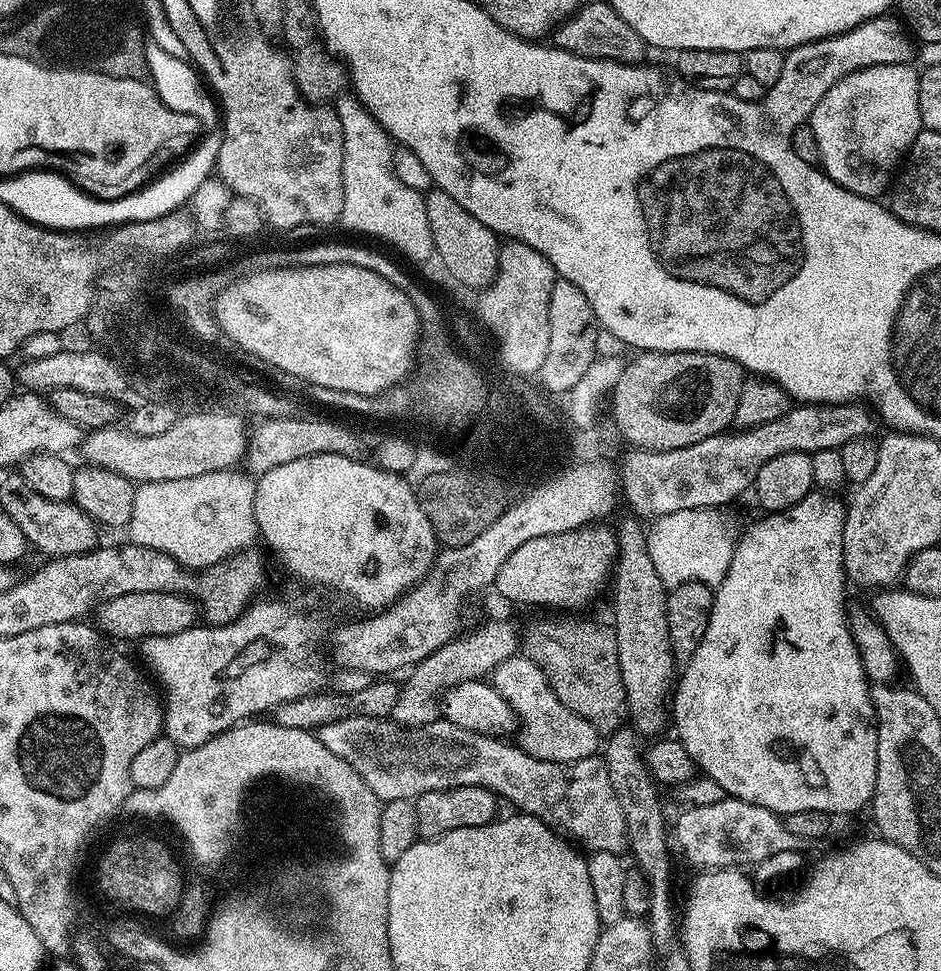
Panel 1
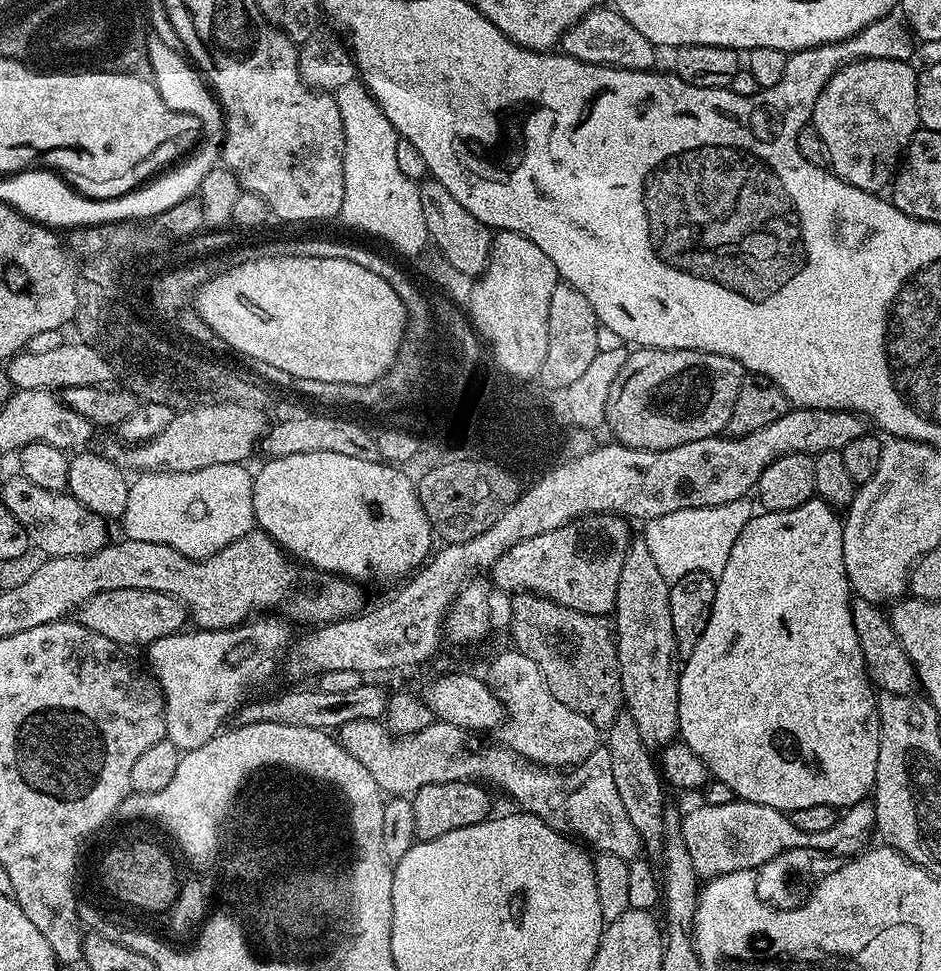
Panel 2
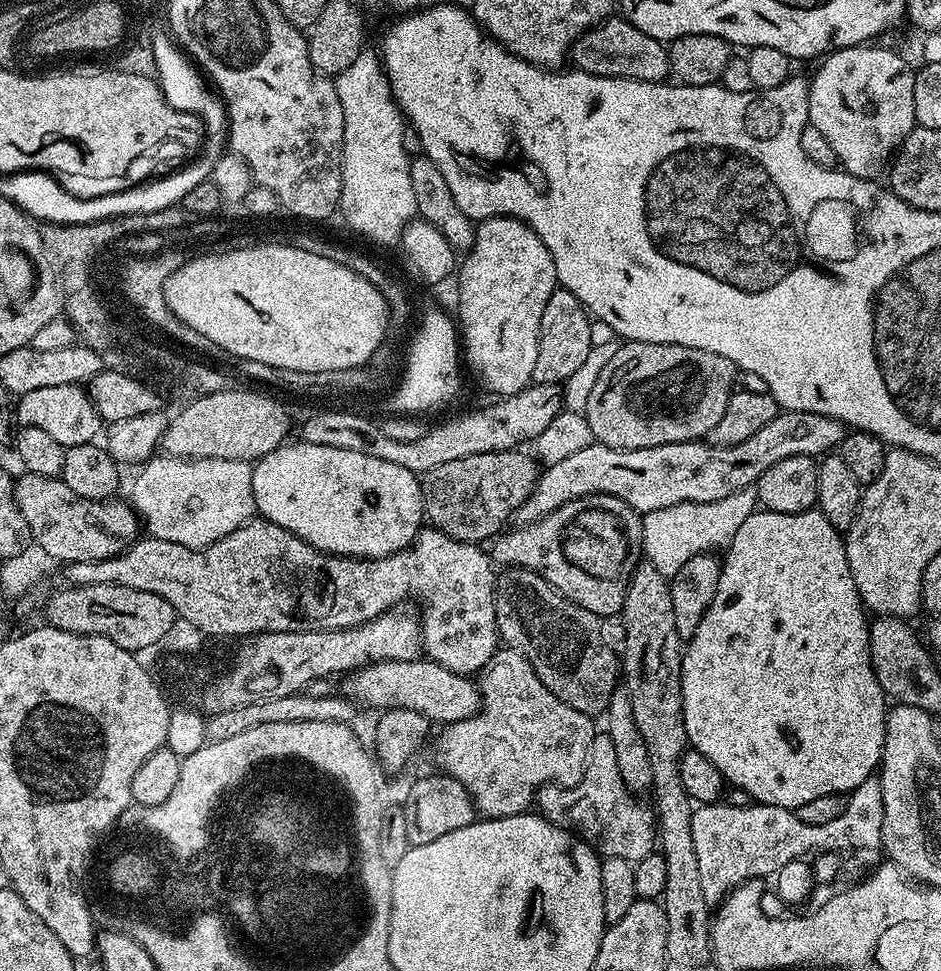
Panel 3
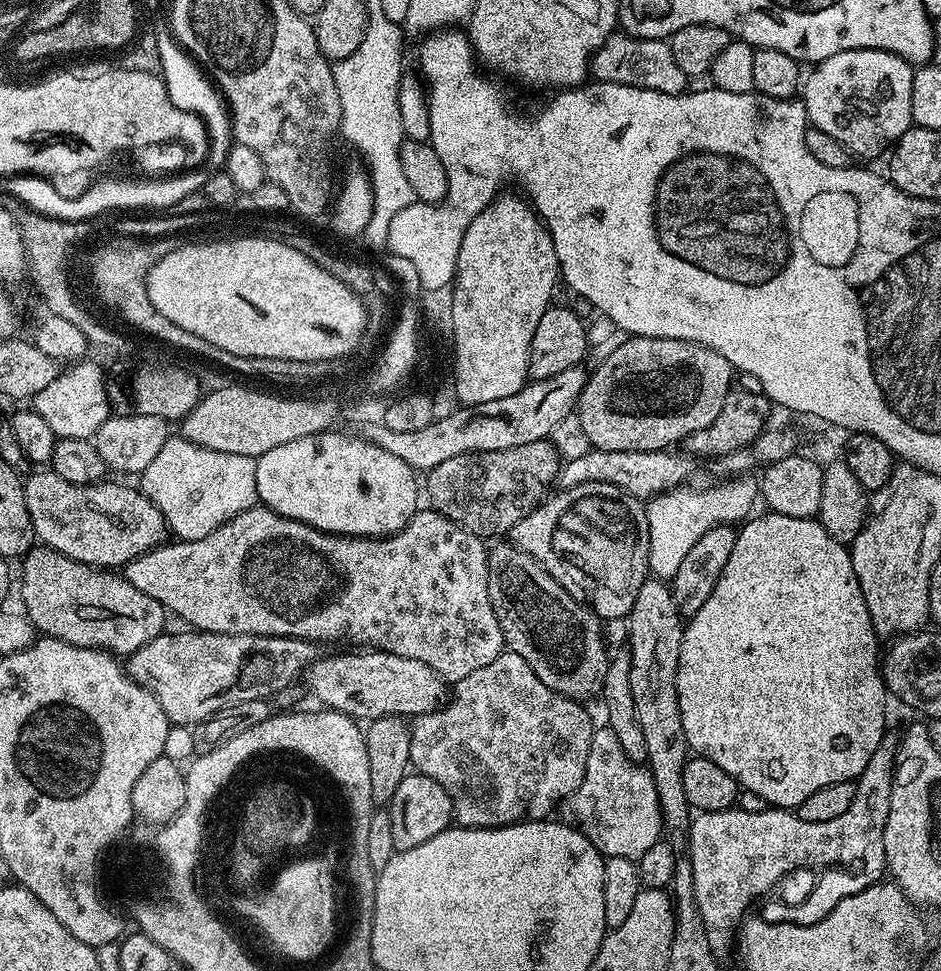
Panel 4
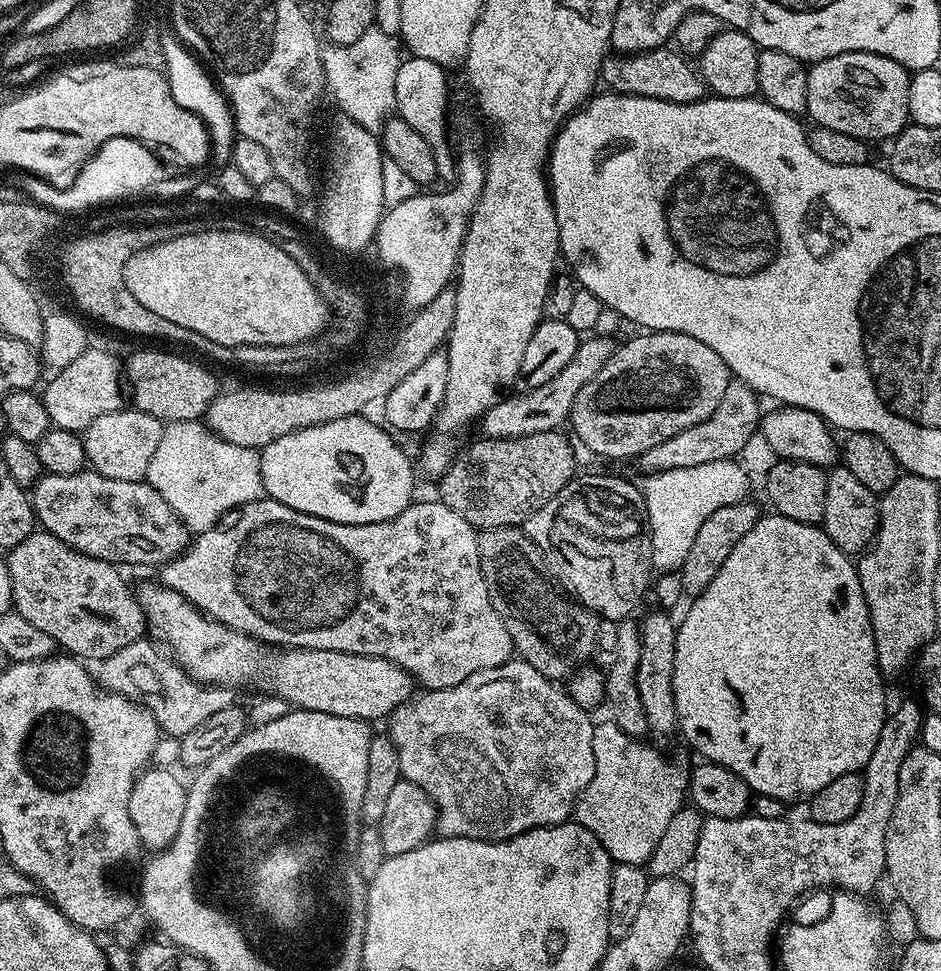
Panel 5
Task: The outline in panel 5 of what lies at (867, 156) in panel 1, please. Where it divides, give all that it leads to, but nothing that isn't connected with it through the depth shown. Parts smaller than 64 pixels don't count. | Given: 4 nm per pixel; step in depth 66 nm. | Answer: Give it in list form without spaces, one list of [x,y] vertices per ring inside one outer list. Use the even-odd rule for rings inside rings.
[[[847,52],[834,58],[815,61],[808,68],[806,82],[807,115],[813,116],[815,123],[822,128],[838,130],[838,134],[850,134],[859,140],[875,142],[875,140],[891,141],[909,123],[906,106],[906,90],[908,89],[909,71],[898,62],[885,56],[869,52]]]

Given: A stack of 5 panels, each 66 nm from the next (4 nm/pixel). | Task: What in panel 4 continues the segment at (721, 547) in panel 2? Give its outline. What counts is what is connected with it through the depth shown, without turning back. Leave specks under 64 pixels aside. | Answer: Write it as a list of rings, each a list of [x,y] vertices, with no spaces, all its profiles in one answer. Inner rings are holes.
[[[740,474],[719,482],[721,484],[712,484],[709,488],[670,488],[647,501],[650,530],[648,566],[653,577],[665,582],[671,581],[672,576],[678,574],[678,566],[686,558],[687,552],[702,538],[702,534],[721,526],[739,525],[753,515],[752,507],[758,504],[760,495],[755,475]]]

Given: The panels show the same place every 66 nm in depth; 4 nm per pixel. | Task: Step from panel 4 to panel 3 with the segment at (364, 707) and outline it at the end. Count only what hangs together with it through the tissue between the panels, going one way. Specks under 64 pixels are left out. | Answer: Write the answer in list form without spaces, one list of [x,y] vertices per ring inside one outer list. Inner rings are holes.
[[[427,658],[415,660],[383,660],[377,664],[368,664],[365,668],[358,668],[343,677],[343,695],[349,700],[356,701],[357,705],[375,710],[387,710],[389,708],[405,708],[406,710],[418,710],[430,722],[437,720],[437,725],[453,724],[459,720],[470,718],[480,708],[480,689],[469,677],[459,676],[456,672],[446,670],[446,666],[436,664]]]

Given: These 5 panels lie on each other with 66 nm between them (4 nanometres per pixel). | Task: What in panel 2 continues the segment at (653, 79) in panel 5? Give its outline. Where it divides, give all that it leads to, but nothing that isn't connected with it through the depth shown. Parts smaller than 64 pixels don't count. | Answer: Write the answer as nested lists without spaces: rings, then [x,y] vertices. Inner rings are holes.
[[[612,6],[590,10],[590,14],[574,22],[574,26],[570,26],[561,34],[558,48],[563,55],[587,64],[643,72],[657,67],[657,45],[652,44],[650,38],[646,38],[646,34],[634,30],[634,26],[630,26],[630,22],[626,22],[626,18],[622,18],[622,14]]]

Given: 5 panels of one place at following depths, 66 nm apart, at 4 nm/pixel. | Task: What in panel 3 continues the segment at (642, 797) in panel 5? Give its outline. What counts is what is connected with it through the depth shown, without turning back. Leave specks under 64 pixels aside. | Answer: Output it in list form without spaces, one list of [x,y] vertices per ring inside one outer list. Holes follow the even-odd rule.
[[[598,734],[590,742],[590,754],[584,776],[573,788],[549,786],[538,793],[538,808],[545,820],[565,828],[596,849],[601,857],[613,856],[630,861],[646,858],[658,844],[654,812],[643,804],[622,782],[614,742],[606,734]]]

